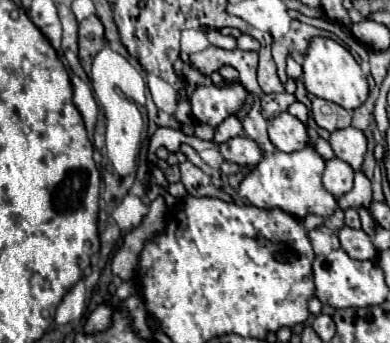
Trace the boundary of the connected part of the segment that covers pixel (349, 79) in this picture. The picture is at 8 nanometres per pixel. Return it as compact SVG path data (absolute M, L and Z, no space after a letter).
M311 37L303 61L303 81L309 93L323 97L327 101L335 101L337 105L343 105L343 109L347 111L361 107L369 95L367 79L355 57L349 53L347 47L329 37Z

